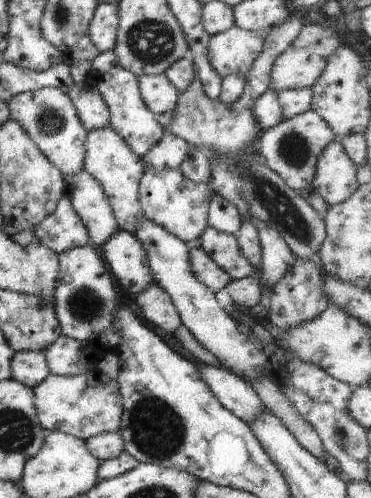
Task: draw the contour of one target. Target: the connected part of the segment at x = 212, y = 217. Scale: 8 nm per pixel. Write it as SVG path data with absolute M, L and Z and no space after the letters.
M211 192L207 207L207 225L219 233L233 235L239 230L239 223L241 218L237 209L217 193Z

